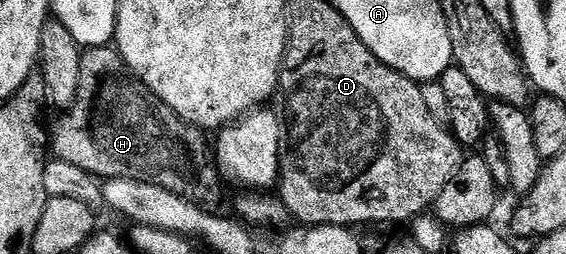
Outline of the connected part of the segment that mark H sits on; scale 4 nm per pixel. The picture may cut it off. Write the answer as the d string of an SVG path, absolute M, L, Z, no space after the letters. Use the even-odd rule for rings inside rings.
M92 46L83 53L78 94L63 114L66 115L48 134L48 142L54 145L53 157L57 161L76 164L76 168L84 168L84 172L99 180L140 180L144 184L156 184L156 188L168 188L168 192L176 192L176 196L184 196L184 200L203 208L217 207L214 205L222 198L224 182L212 161L211 151L210 154L206 151L203 131L183 122L176 112L172 112L172 108L168 108L168 104L161 102L139 78L134 77L117 49Z

